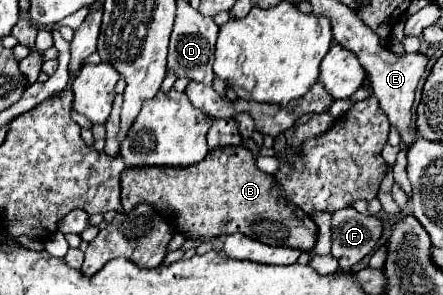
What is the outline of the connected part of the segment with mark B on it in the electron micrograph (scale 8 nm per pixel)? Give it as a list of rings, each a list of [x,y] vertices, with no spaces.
[[[244,145],[236,147],[218,147],[208,153],[206,159],[202,159],[198,165],[190,167],[126,167],[120,175],[120,189],[122,189],[122,207],[124,211],[130,211],[134,205],[146,201],[152,207],[158,209],[158,213],[168,215],[172,223],[176,223],[176,231],[194,239],[194,233],[198,237],[218,237],[218,235],[232,235],[242,233],[250,239],[268,243],[268,245],[286,245],[302,251],[310,251],[316,243],[316,225],[310,217],[304,213],[300,215],[298,209],[290,203],[286,203],[286,197],[278,185],[278,181],[262,173],[256,167],[254,155]]]

